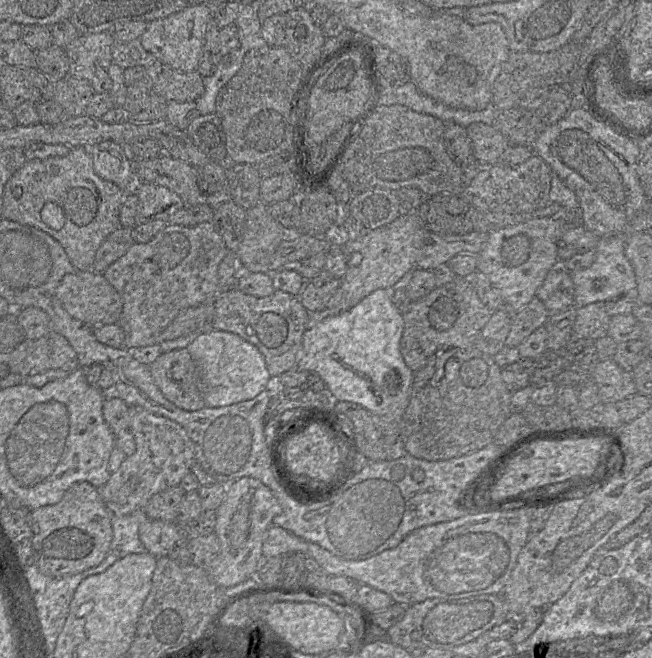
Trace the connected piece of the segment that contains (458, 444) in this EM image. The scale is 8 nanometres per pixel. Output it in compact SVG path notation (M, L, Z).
M449 348L432 355L426 365L414 372L408 406L399 419L399 434L406 452L417 459L448 460L480 450L493 439L504 421L511 415L511 392L501 375L501 367L493 356L477 348Z

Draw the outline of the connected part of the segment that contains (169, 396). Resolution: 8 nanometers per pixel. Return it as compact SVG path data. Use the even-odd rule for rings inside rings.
M186 348L162 353L149 367L155 384L168 401L187 411L205 407L198 387L198 368Z

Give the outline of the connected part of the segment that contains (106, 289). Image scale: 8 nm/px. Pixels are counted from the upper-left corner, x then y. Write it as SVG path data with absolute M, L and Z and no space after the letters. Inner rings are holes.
M94 270L66 274L56 289L56 295L64 309L74 319L90 327L117 323L123 310L122 300L118 292L102 273Z

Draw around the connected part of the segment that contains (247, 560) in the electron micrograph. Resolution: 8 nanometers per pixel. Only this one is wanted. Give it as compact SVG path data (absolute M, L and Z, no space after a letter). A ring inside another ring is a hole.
M242 477L227 485L226 496L215 510L214 533L220 548L210 567L204 569L210 579L221 588L235 586L250 577L263 561L262 543L281 506L268 487L252 477Z

